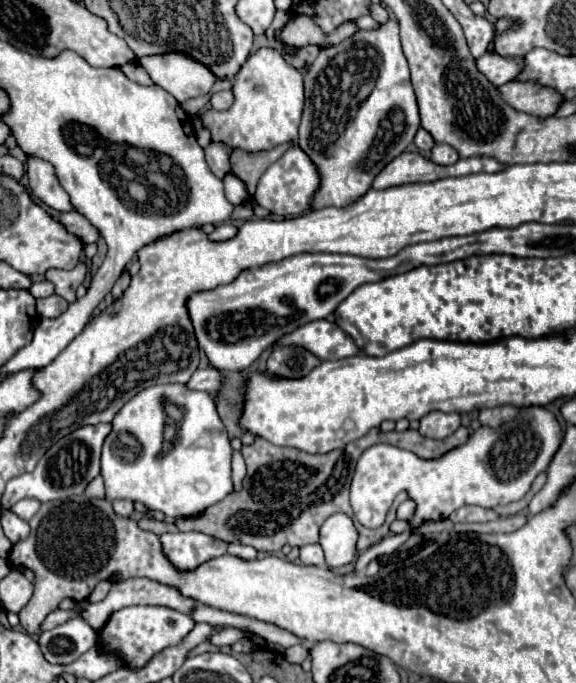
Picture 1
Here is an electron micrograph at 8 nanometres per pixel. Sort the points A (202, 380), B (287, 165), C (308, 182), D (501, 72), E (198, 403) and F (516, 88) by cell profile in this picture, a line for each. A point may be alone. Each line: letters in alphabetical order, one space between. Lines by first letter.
A
B C
D
E
F

